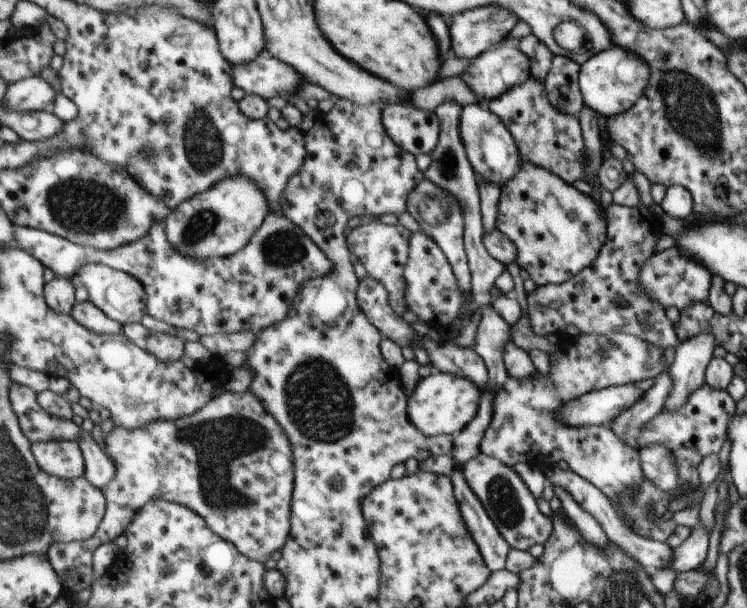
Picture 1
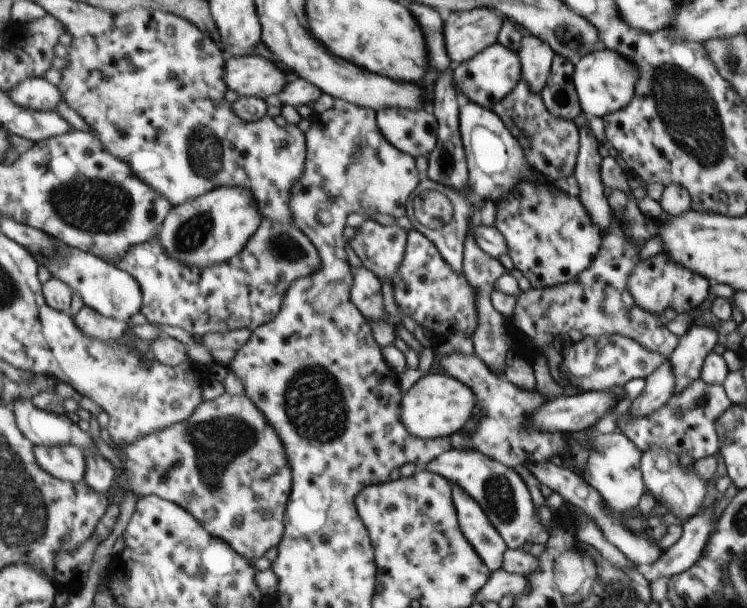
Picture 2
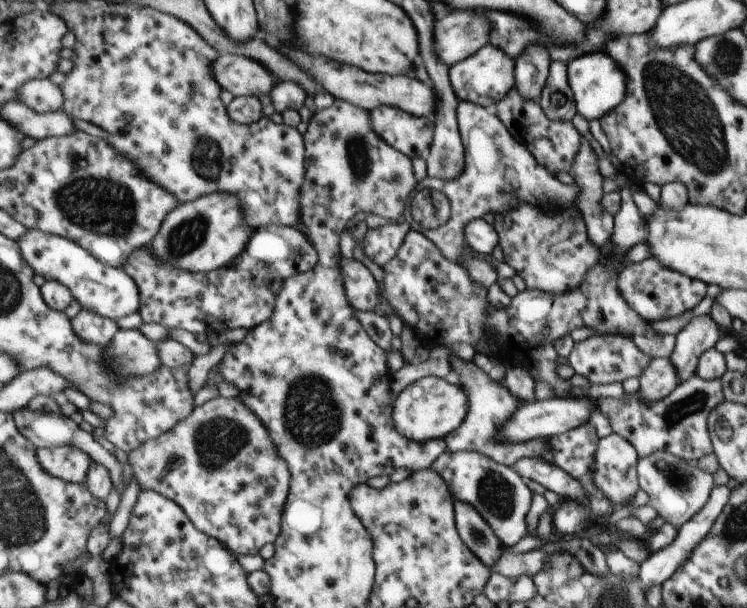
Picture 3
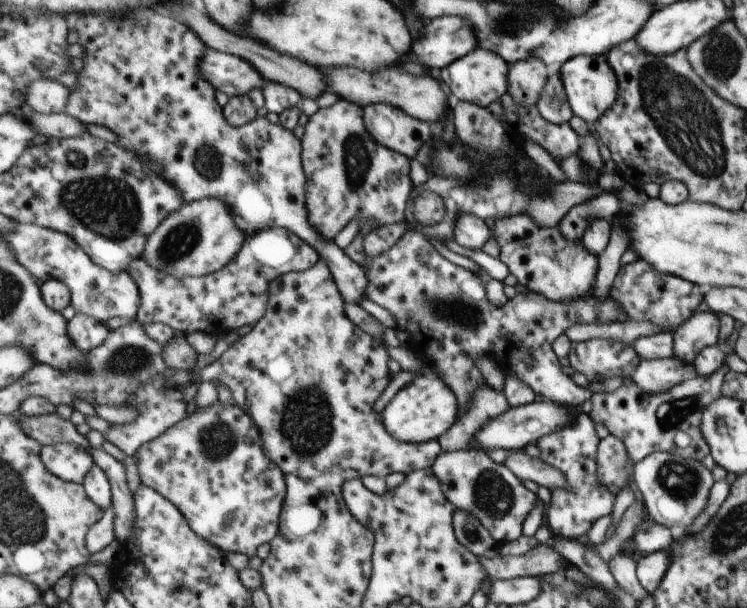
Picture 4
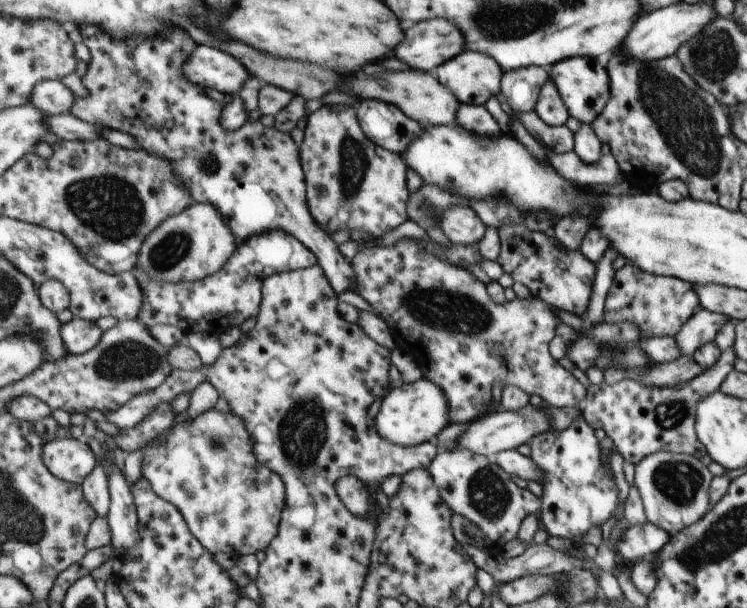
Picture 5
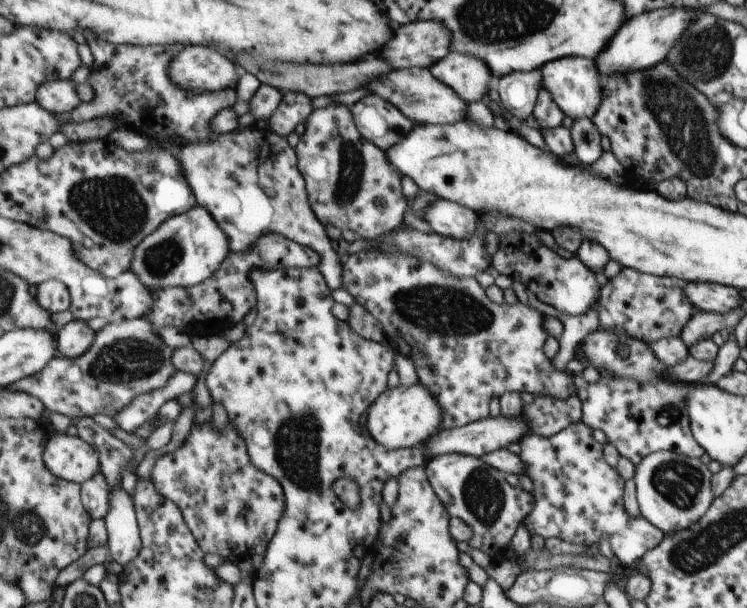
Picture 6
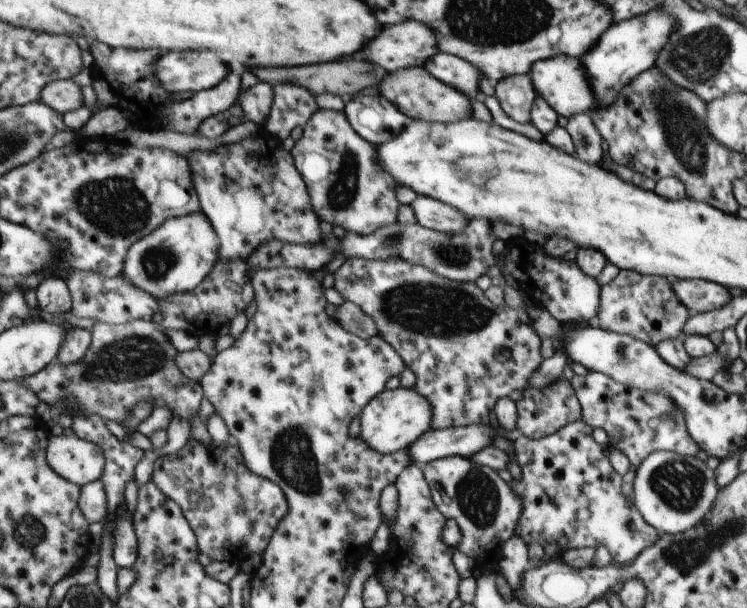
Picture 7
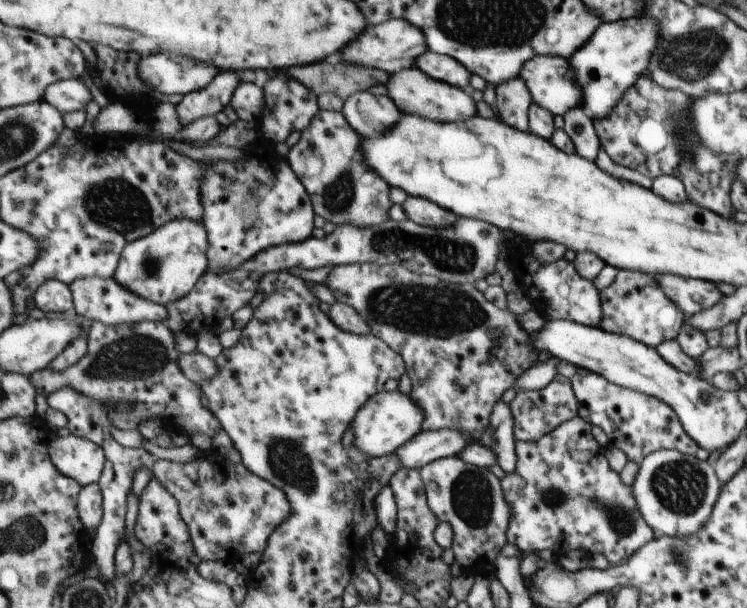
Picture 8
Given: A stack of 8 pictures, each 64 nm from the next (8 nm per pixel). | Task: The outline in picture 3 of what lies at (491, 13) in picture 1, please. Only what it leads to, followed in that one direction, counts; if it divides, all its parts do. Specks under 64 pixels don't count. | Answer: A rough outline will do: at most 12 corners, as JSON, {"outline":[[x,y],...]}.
{"outline":[[480,12],[436,20],[434,52],[458,64],[490,45]]}

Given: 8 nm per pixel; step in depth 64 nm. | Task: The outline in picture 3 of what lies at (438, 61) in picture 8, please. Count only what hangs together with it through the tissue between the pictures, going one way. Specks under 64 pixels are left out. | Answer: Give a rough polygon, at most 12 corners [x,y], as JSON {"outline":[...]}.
{"outline":[[483,46],[448,70],[459,101],[493,111],[516,59]]}

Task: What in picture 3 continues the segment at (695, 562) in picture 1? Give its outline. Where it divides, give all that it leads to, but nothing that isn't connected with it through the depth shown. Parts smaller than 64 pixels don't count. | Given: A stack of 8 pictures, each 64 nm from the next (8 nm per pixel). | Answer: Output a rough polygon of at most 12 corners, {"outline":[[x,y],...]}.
{"outline":[[731,490],[710,500],[679,528],[672,545],[650,554],[638,578],[646,590],[690,560],[726,506]]}

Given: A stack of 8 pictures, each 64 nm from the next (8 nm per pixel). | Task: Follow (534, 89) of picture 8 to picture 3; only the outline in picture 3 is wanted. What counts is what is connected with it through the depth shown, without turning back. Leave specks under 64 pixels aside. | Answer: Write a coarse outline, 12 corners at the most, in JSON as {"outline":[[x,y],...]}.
{"outline":[[606,52],[568,62],[577,112],[602,118],[626,100],[626,74]]}

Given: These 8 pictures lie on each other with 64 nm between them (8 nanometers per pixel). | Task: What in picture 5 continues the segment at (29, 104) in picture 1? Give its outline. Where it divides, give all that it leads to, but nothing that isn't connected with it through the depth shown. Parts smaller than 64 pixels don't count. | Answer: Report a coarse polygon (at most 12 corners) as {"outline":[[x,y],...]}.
{"outline":[[64,80],[36,86],[32,103],[47,115],[70,113],[75,91]]}

